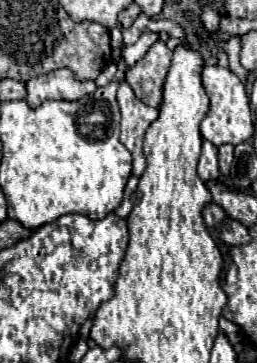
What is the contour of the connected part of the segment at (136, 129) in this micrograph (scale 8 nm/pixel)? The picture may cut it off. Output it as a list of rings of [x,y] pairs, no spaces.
[[[120,81],[118,87],[118,105],[122,113],[120,121],[120,141],[126,145],[126,149],[132,153],[132,175],[140,177],[146,167],[146,159],[142,153],[142,141],[148,125],[158,117],[158,109],[148,107],[140,99],[134,97],[132,87],[126,81]]]

